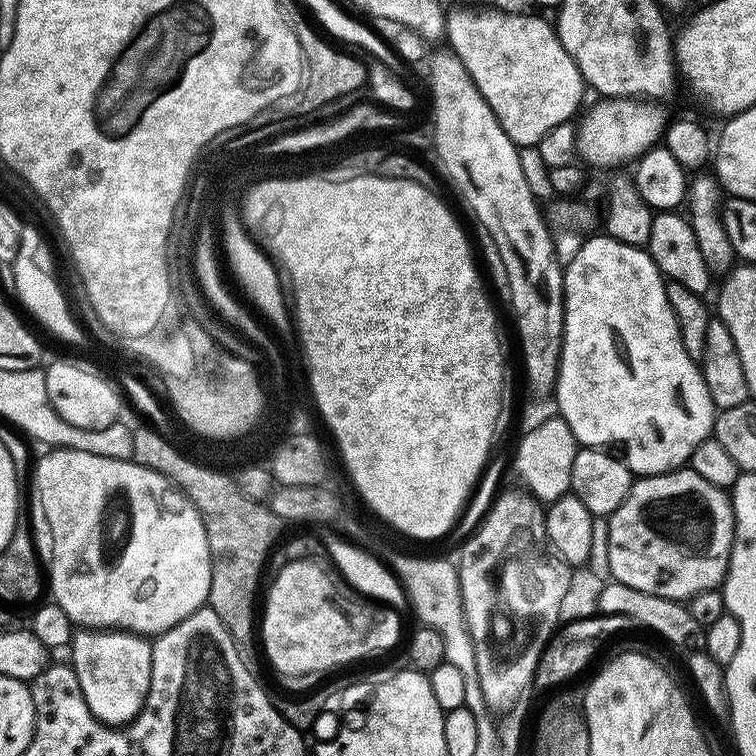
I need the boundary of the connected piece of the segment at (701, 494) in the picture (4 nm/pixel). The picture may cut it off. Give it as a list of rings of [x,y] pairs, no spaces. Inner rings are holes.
[[[677,470],[637,479],[632,485],[632,493],[607,519],[609,570],[615,583],[677,602],[691,601],[700,592],[710,592],[723,585],[732,544],[736,541],[736,515],[732,512],[729,493],[718,486],[710,486],[702,474]]]

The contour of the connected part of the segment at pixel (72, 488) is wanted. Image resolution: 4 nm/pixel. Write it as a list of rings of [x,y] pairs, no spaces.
[[[53,448],[45,453],[36,464],[34,488],[36,484],[36,496],[40,499],[41,510],[44,511],[48,532],[52,535],[51,599],[58,606],[62,606],[62,610],[66,610],[73,625],[84,630],[123,630],[128,634],[152,638],[159,633],[169,632],[175,624],[207,605],[212,577],[212,551],[208,545],[206,530],[202,526],[202,518],[183,492],[169,484],[165,476],[159,476],[154,470],[143,468],[132,460],[102,458],[98,454],[86,454],[82,450],[73,448]]]

